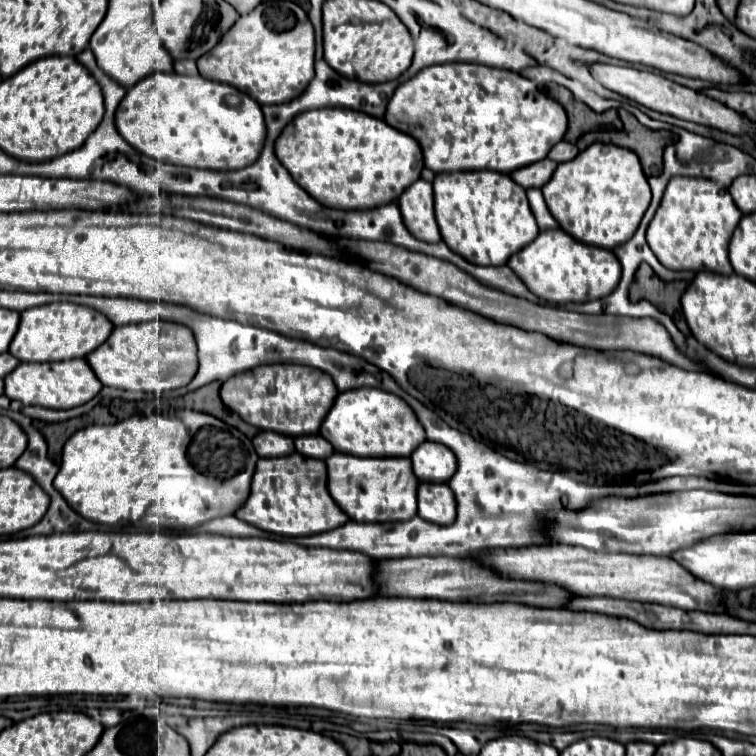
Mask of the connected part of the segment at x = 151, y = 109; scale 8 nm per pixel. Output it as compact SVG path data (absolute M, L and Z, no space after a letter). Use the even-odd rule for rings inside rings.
M155 72L137 82L119 104L115 126L141 154L201 170L239 170L253 164L267 136L261 106L247 94L221 82L175 72ZM227 96L239 96L239 104L227 104Z

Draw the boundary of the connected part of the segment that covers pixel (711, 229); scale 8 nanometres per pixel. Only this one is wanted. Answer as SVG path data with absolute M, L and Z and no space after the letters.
M677 176L671 178L665 188L661 206L647 228L647 242L657 260L669 270L709 270L731 274L733 268L727 256L727 248L741 216L743 214L731 200L731 194L717 182L707 178Z

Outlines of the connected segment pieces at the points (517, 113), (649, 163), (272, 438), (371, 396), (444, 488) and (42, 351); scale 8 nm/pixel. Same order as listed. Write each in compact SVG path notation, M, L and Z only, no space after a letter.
M467 62L439 64L421 70L395 90L385 118L393 128L407 132L421 144L425 166L435 174L457 170L499 170L503 174L511 174L515 168L543 160L551 146L563 140L567 130L567 114L563 106L539 92L531 80L511 70Z
M631 118L631 128L623 130L603 130L603 132L589 132L579 138L579 148L587 148L593 142L611 142L623 148L633 150L643 166L645 176L657 176L663 170L663 150L667 146L667 138L663 132L655 132L643 128L637 120Z
M259 432L253 438L259 456L287 456L295 452L291 436L279 436L279 432Z
M355 388L341 392L323 420L321 436L329 440L335 452L361 457L410 457L426 441L426 433L411 406L395 394L377 388Z
M419 484L419 516L433 524L453 524L455 522L455 496L449 484Z
M53 302L21 312L19 330L9 346L9 352L21 362L71 360L87 356L89 352L99 348L111 332L113 324L99 310L71 302Z

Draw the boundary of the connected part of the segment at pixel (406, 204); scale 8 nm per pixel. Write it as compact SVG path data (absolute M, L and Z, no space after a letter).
M423 178L411 184L399 198L399 208L403 214L403 222L407 224L407 230L429 244L435 244L441 240L435 212L433 212L433 186L425 182Z

